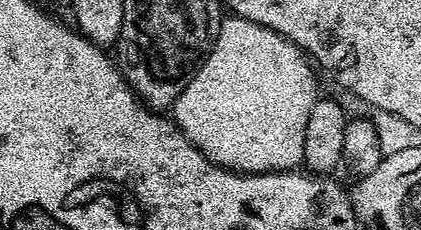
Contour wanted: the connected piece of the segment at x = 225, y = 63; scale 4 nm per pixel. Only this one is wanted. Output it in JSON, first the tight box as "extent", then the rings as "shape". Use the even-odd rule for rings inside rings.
{"extent":[172,16,320,174],"shape":[[[237,16],[223,19],[216,44],[196,76],[172,107],[172,118],[207,161],[238,173],[260,174],[297,169],[302,163],[304,131],[320,91],[305,51],[264,25]]]}

